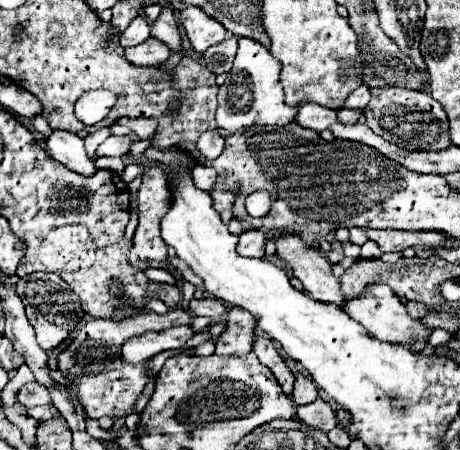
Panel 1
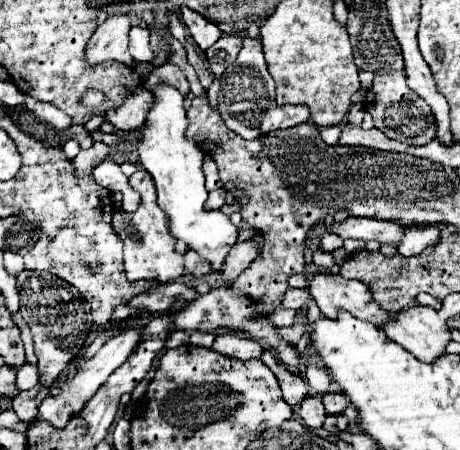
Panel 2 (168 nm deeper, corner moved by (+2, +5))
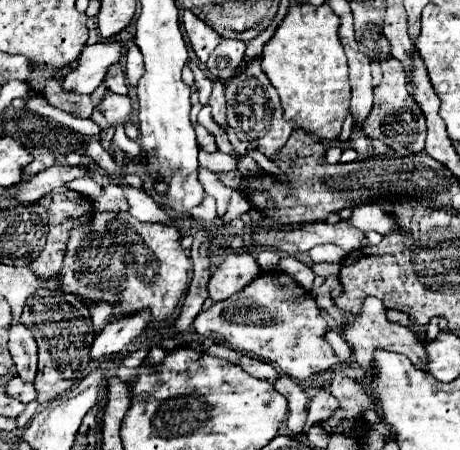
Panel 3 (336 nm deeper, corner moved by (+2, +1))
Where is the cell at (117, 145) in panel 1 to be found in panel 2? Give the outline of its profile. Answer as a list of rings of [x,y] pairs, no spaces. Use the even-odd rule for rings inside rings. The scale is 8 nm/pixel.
[[[94,143],[90,149],[82,149],[76,157],[74,157],[74,161],[72,161],[72,165],[74,165],[74,175],[76,177],[84,177],[84,175],[90,175],[92,173],[92,169],[98,165],[98,163],[102,163],[104,159],[108,159],[108,155],[110,155],[110,147],[108,145],[104,145],[104,143]]]

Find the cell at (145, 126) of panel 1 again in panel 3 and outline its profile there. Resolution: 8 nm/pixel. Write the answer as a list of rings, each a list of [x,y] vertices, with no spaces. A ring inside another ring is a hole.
[[[108,93],[100,103],[100,111],[110,125],[124,125],[130,121],[132,115],[132,99],[128,95],[114,95]]]

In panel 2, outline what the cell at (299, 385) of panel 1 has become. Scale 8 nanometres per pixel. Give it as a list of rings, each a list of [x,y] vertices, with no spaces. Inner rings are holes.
[[[306,397],[306,401],[302,401],[300,405],[300,417],[306,427],[320,429],[326,421],[326,411],[320,397]]]

